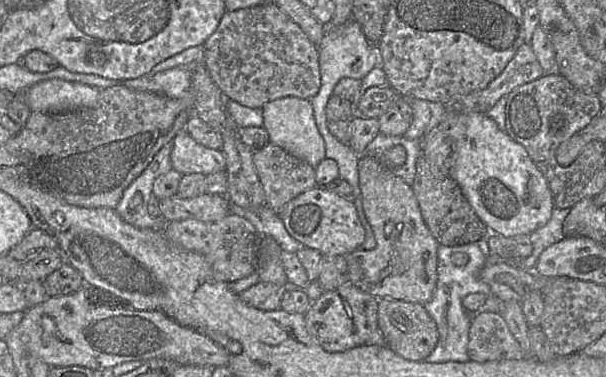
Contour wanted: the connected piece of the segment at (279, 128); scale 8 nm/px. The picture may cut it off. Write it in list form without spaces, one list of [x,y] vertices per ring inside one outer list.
[[[283,97],[266,103],[262,108],[263,127],[267,130],[270,142],[280,146],[290,154],[307,161],[316,168],[325,157],[325,143],[317,128],[311,99],[298,97]]]

